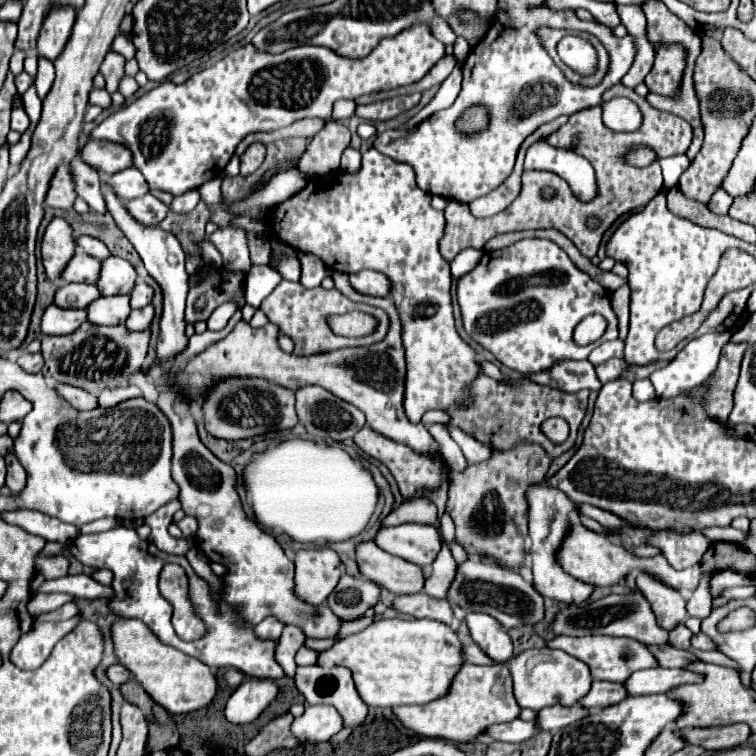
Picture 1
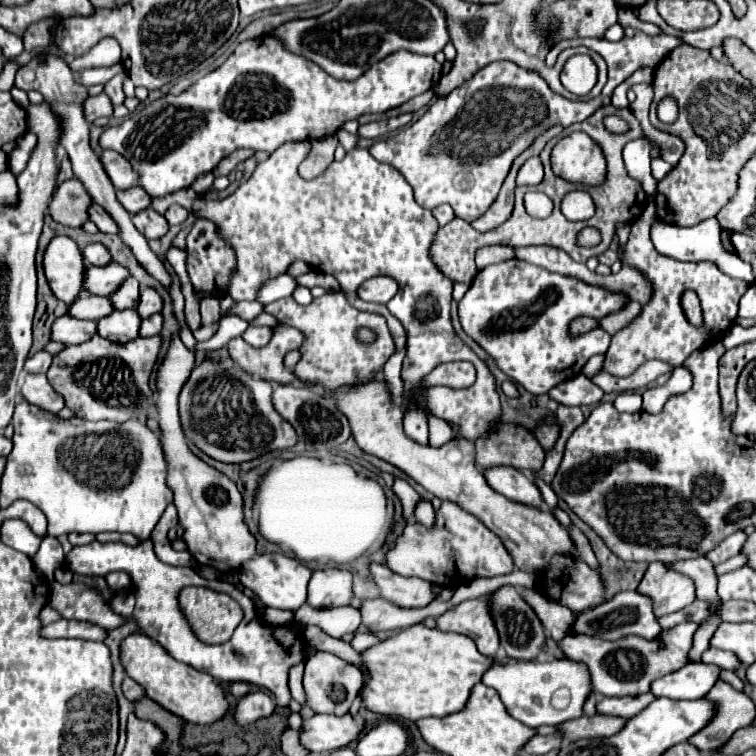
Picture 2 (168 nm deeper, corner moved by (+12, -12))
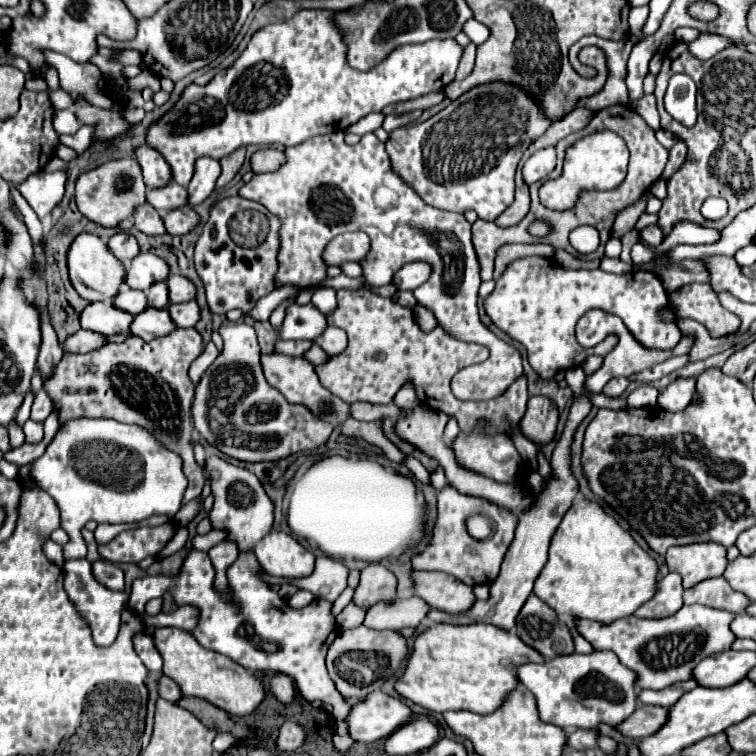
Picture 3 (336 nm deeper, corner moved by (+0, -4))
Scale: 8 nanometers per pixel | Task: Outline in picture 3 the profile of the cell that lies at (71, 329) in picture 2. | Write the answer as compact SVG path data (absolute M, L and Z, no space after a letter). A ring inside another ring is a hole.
M92 302L80 316L82 328L114 336L114 334L128 334L134 316L126 310L120 310L108 302Z

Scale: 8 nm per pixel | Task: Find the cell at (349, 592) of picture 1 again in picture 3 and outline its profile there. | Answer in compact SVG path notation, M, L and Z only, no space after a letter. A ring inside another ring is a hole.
M318 556L314 572L304 578L277 578L266 573L260 573L262 580L269 584L291 584L298 586L302 590L310 590L316 598L324 598L328 602L334 602L338 594L346 588L346 578L348 578L348 568L340 562L334 562L328 556Z

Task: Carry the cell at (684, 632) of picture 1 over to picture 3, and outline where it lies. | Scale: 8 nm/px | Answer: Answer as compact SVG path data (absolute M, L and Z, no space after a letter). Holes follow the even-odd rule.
M718 576L718 578L702 580L696 586L688 588L684 592L684 604L704 604L704 606L742 614L748 600L742 592L732 590L724 576Z

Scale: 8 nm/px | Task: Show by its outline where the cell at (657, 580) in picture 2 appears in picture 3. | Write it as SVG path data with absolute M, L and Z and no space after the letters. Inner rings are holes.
M718 542L674 546L666 552L666 562L672 572L678 572L682 576L684 588L690 588L700 580L722 576L728 564L726 546Z

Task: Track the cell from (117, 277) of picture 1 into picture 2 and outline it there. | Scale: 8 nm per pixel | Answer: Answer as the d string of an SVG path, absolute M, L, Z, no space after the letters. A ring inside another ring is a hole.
M126 278L110 296L108 296L108 300L112 302L112 306L114 308L136 308L136 304L138 304L138 282L136 282L136 278Z

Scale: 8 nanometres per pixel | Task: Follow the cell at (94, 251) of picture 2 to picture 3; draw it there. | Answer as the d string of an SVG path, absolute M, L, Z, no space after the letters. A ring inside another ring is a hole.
M118 232L118 234L114 234L114 236L110 238L110 242L108 242L108 248L110 248L110 252L112 252L118 260L122 260L124 264L128 264L128 262L130 262L132 258L136 258L138 252L140 252L140 246L138 246L136 238L134 238L132 234L128 234L128 232Z

